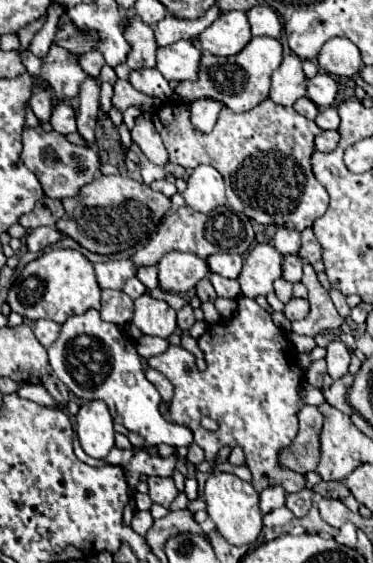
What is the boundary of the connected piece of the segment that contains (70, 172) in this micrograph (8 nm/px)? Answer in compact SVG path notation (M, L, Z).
M24 127L20 157L24 165L38 177L44 193L54 199L76 197L84 185L94 181L102 165L98 151L92 151L90 147L82 145L72 145L66 135L56 131L44 131L42 127Z

